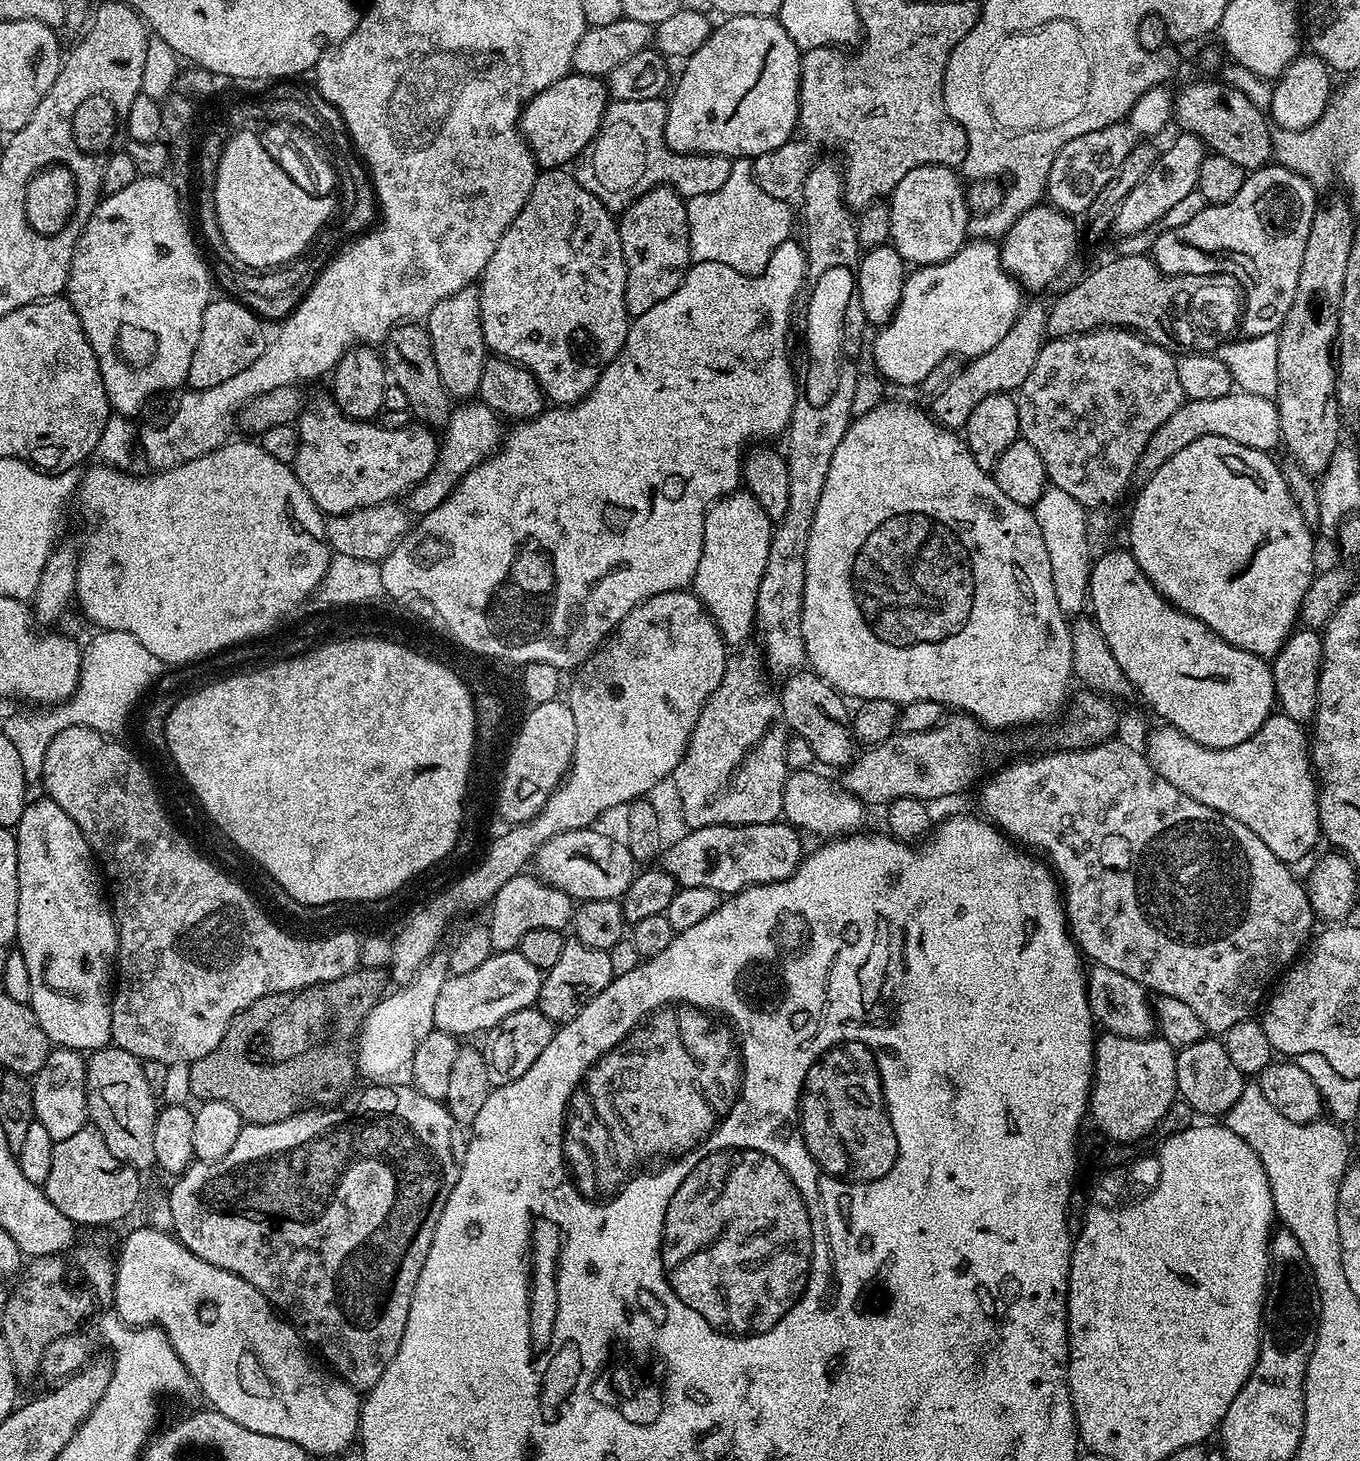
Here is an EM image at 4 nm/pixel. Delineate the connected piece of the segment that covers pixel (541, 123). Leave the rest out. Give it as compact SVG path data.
M579 74L563 76L533 96L521 111L520 132L537 165L544 170L571 165L600 132L609 103L608 85L601 77Z

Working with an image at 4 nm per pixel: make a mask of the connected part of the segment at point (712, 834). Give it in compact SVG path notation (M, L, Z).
M787 822L750 826L702 826L688 830L681 841L666 848L662 856L662 867L676 879L677 885L681 888L706 886L721 894L735 894L755 884L773 884L779 880L789 880L802 859L800 836L801 833Z

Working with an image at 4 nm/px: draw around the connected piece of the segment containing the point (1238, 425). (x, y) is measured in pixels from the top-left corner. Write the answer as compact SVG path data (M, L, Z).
M1234 390L1222 398L1185 399L1184 404L1178 406L1178 410L1174 410L1174 414L1152 435L1140 459L1139 471L1144 474L1156 472L1162 462L1174 458L1178 450L1190 446L1190 442L1198 442L1198 438L1203 436L1230 438L1230 442L1250 446L1259 452L1271 453L1272 447L1279 445L1282 440L1280 412L1276 409L1276 401L1270 396L1239 390Z

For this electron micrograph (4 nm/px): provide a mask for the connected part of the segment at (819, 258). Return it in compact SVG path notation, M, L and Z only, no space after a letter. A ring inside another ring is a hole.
M817 159L810 174L804 179L802 201L804 200L804 240L802 247L808 262L808 276L815 278L834 266L855 269L860 263L862 249L856 233L857 217L848 207L844 195L844 174L839 163Z

